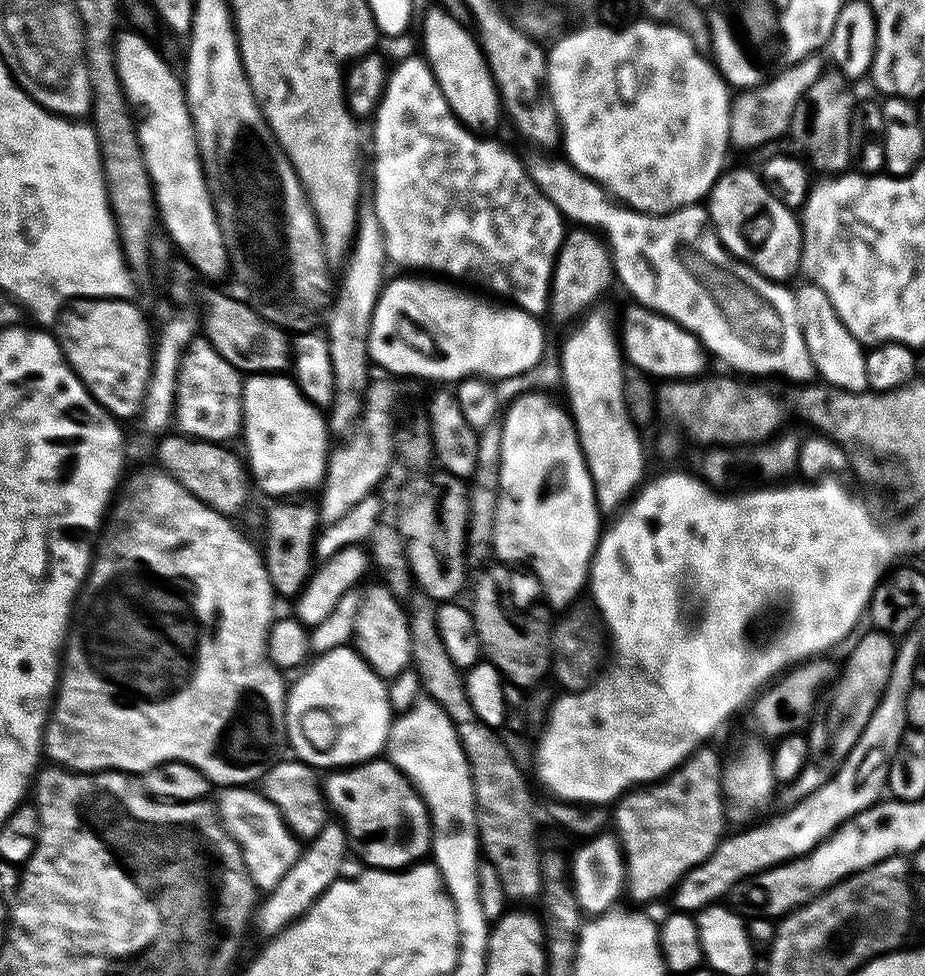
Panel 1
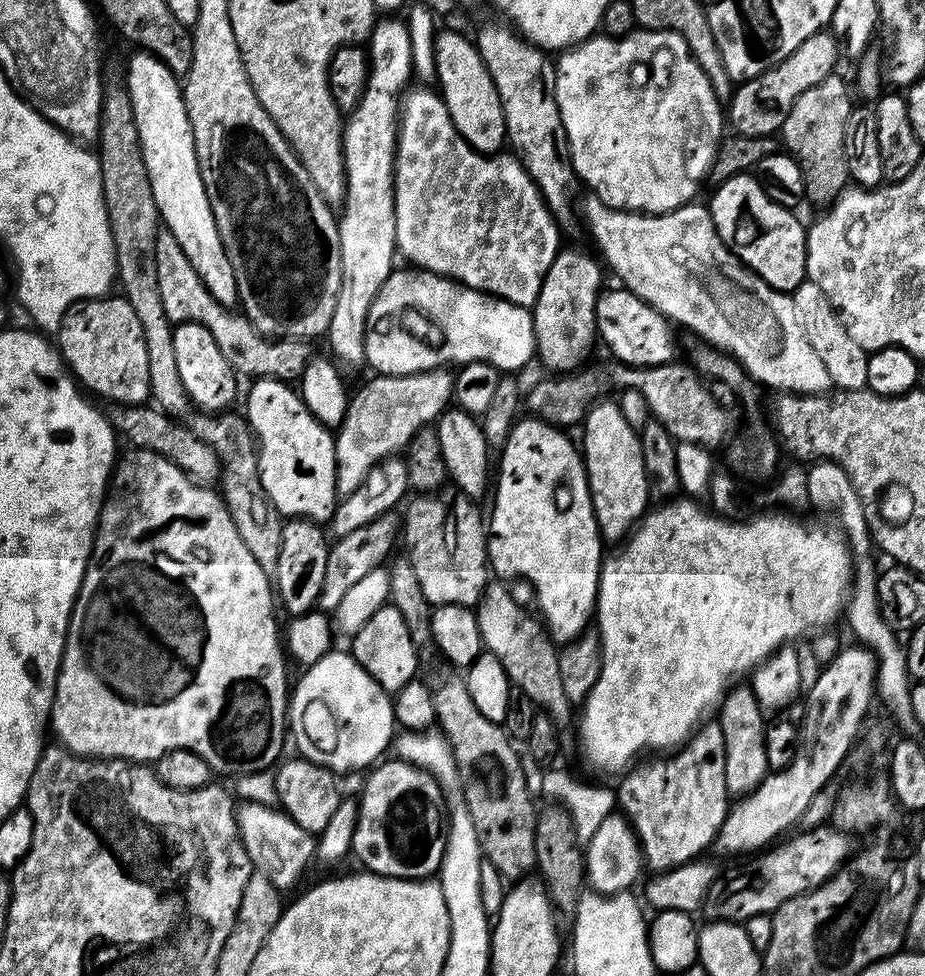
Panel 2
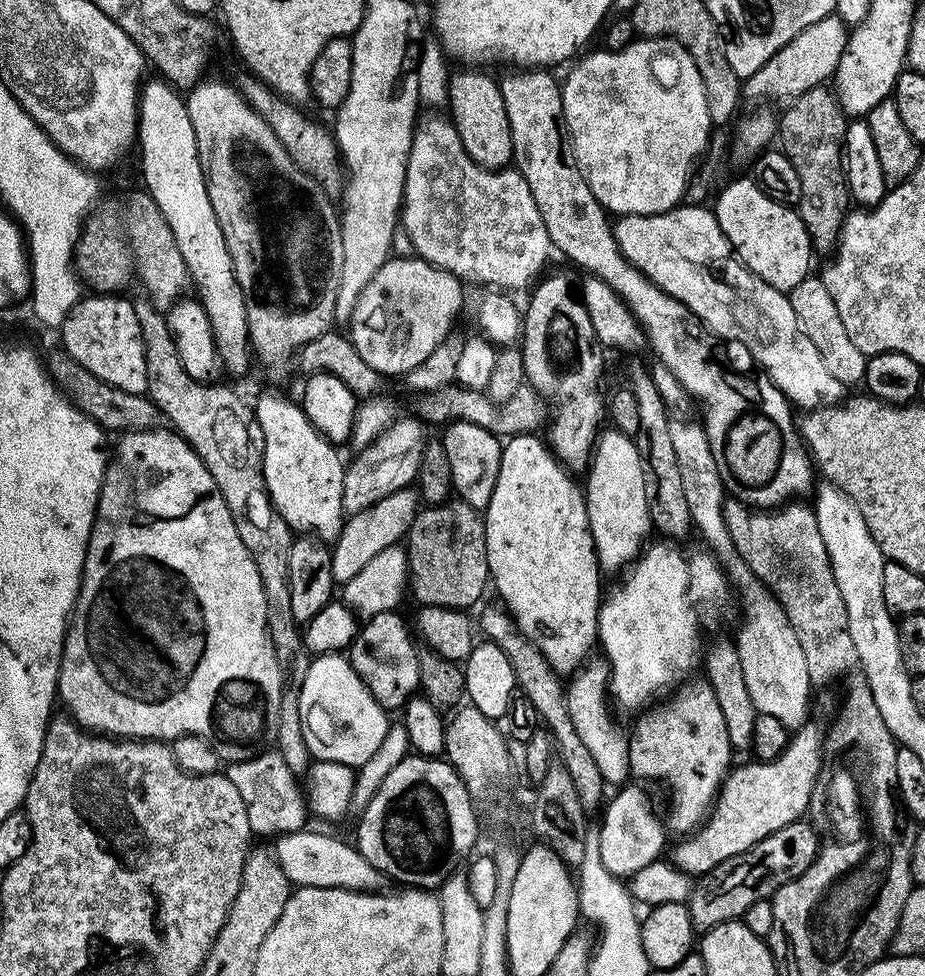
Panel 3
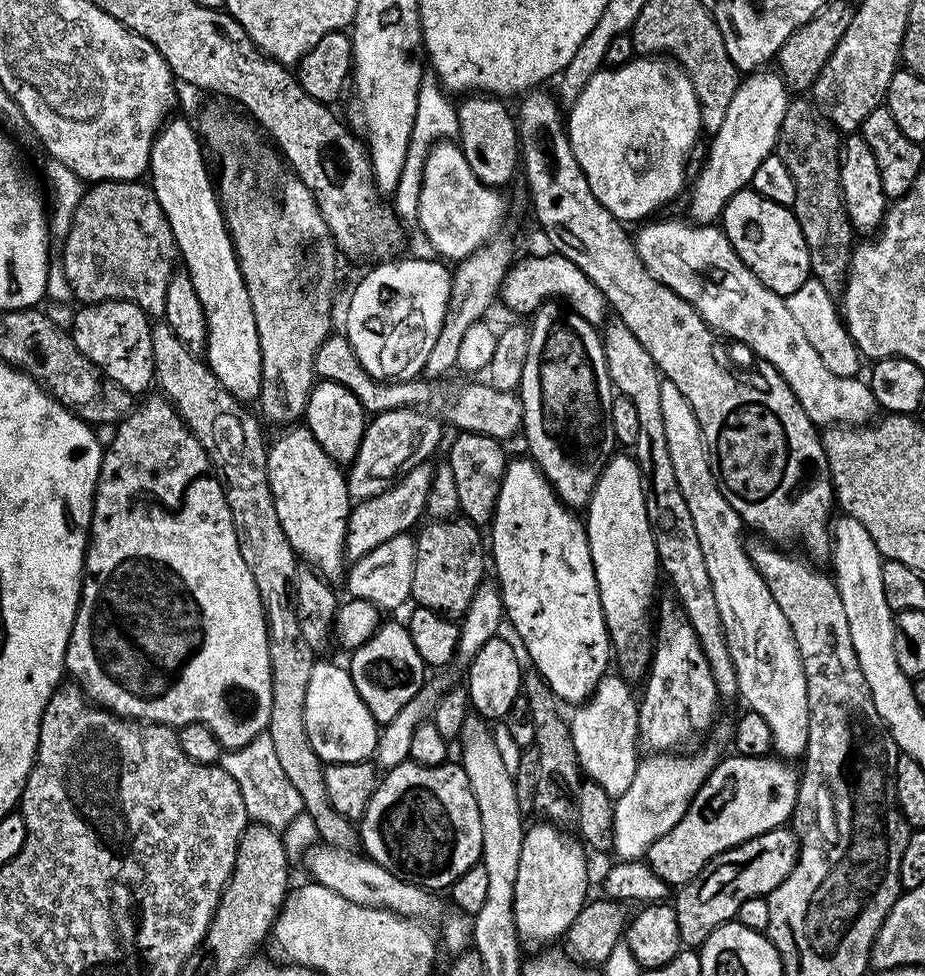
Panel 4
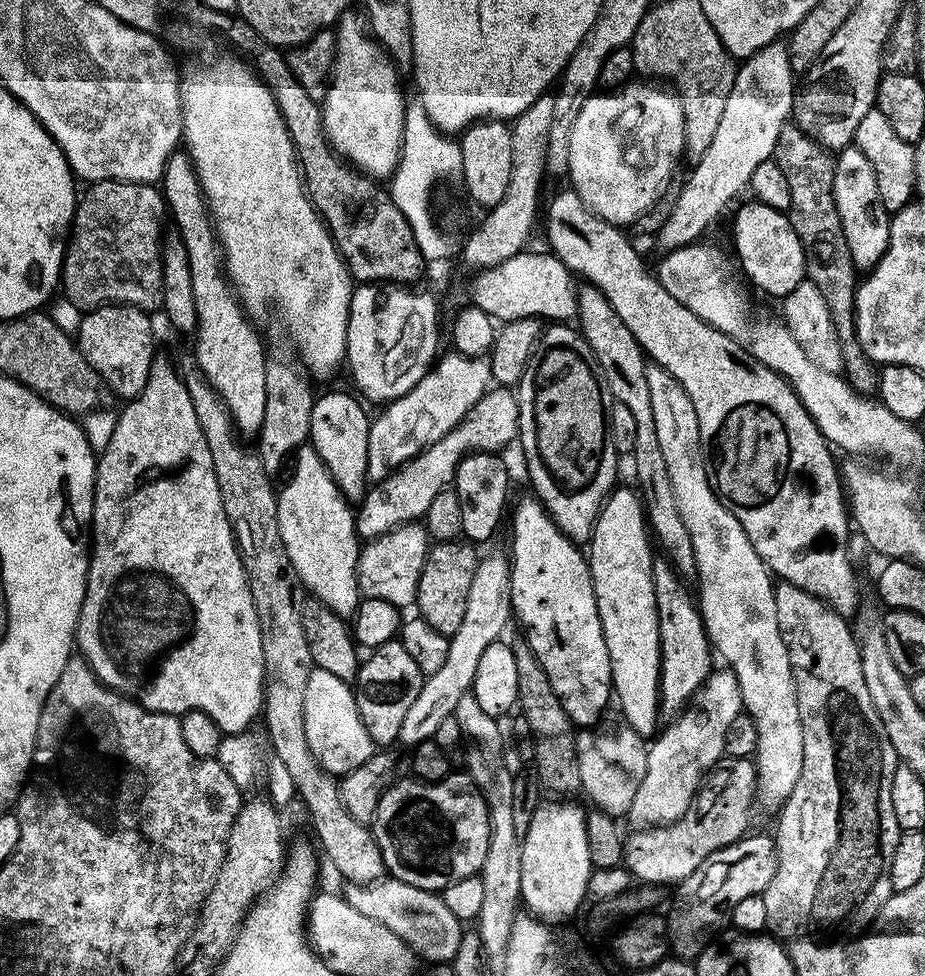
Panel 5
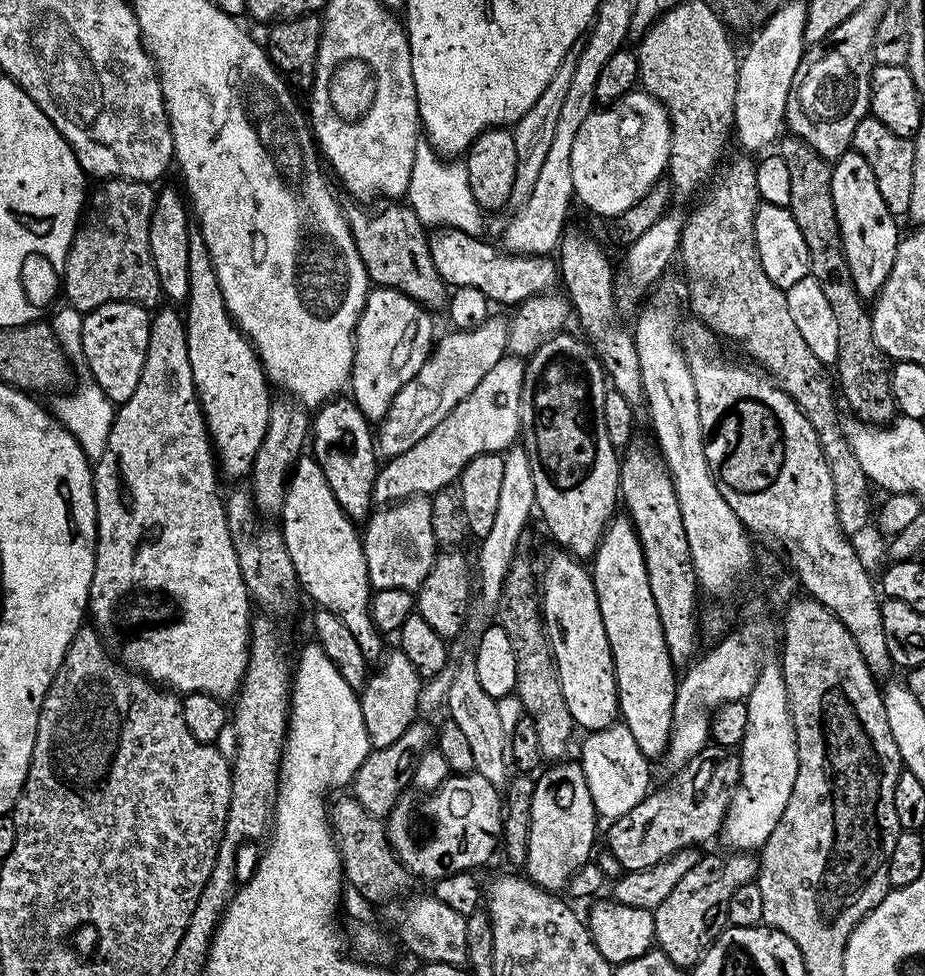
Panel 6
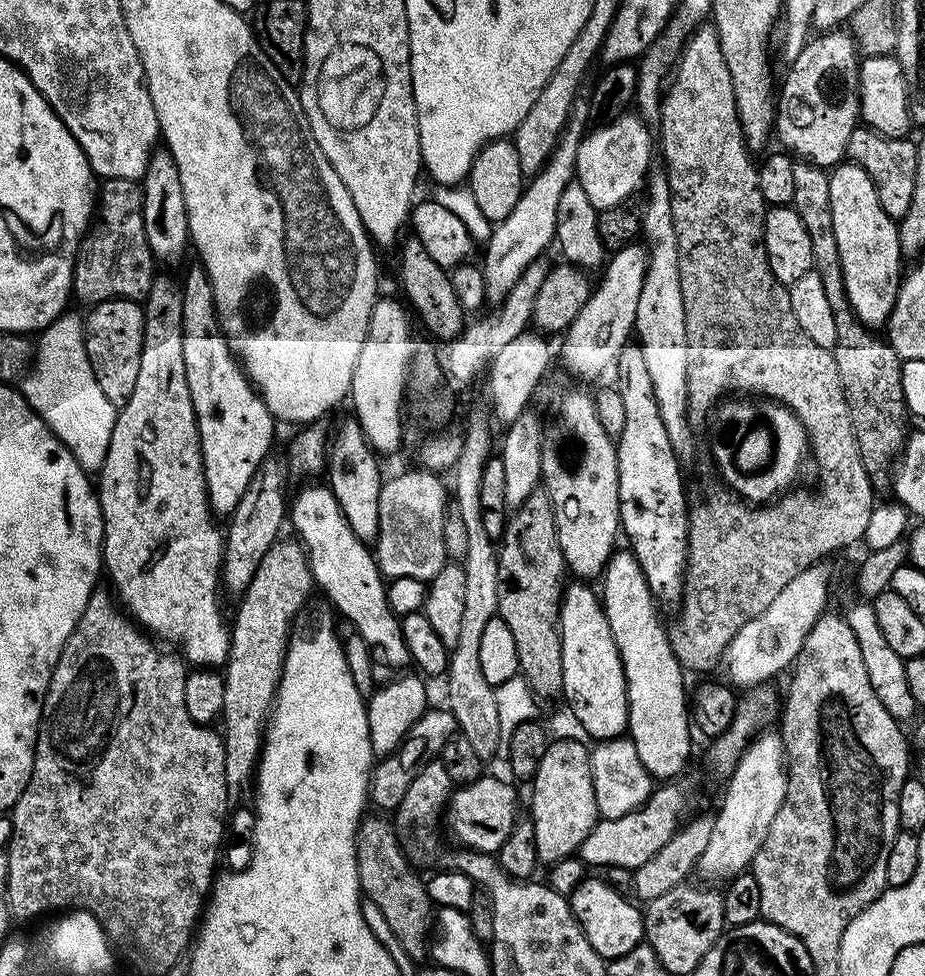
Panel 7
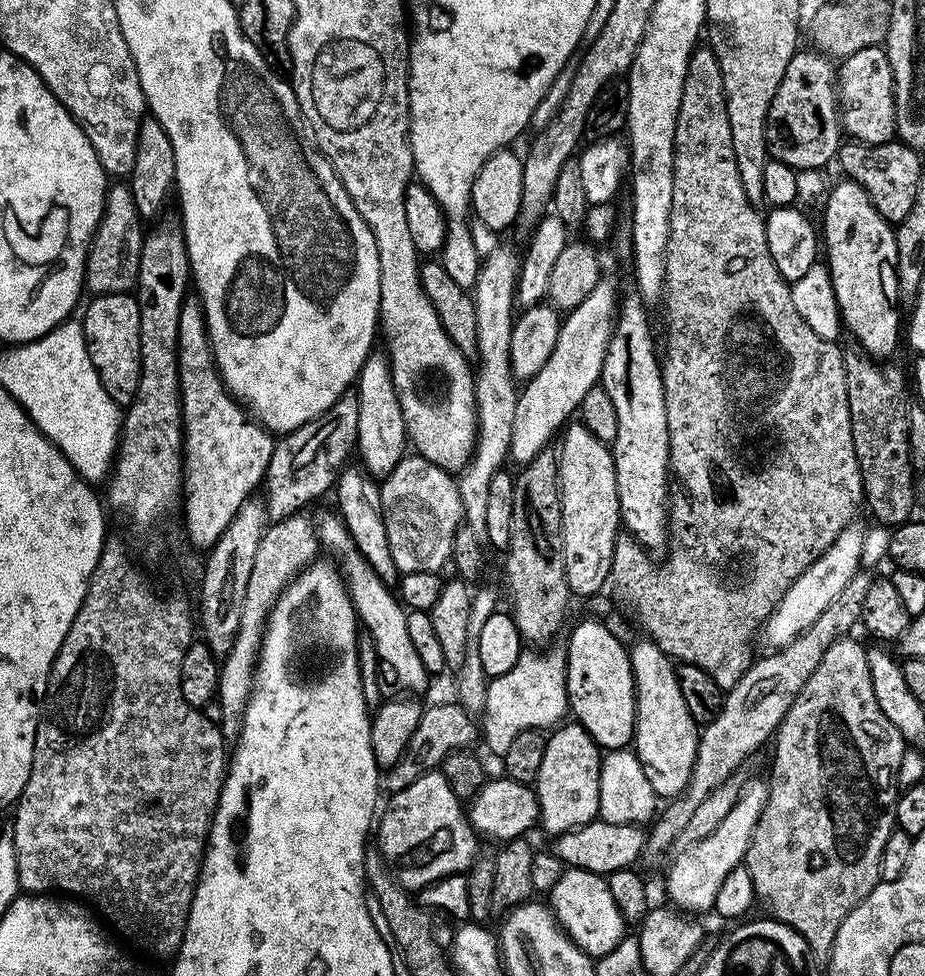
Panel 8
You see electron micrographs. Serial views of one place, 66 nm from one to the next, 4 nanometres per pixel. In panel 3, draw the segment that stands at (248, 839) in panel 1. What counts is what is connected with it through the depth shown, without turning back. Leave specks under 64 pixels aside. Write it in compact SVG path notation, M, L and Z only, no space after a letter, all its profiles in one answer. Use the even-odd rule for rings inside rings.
M303 828L296 832L280 834L275 840L274 855L291 885L306 888L345 888L351 892L375 892L385 883L384 873L378 871L361 854L355 843L312 832Z

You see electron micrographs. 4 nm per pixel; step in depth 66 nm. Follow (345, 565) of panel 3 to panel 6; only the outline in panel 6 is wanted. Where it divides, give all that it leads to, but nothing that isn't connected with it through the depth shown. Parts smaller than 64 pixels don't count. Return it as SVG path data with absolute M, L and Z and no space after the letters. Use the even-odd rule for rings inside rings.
M505 354L503 358L499 359L494 364L493 369L482 378L478 386L430 434L422 438L420 442L416 442L410 450L391 457L386 463L381 465L375 478L373 501L377 505L384 506L391 502L408 499L411 496L433 495L439 490L453 485L459 479L462 469L478 453L503 453L513 447L515 443L514 438L516 437L517 439L521 433L521 392L526 368L527 363L523 357Z

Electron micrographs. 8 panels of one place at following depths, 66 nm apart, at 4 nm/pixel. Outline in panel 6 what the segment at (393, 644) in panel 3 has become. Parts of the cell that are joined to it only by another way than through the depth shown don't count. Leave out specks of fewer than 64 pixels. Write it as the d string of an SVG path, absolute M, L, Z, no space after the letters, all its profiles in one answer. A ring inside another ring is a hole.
M398 650L389 651L379 661L378 667L380 669L377 672L375 669L363 688L359 689L358 699L369 745L372 748L385 748L402 738L402 734L406 734L411 724L417 723L422 681L418 670L414 670L410 663L410 658L406 658L406 654Z

